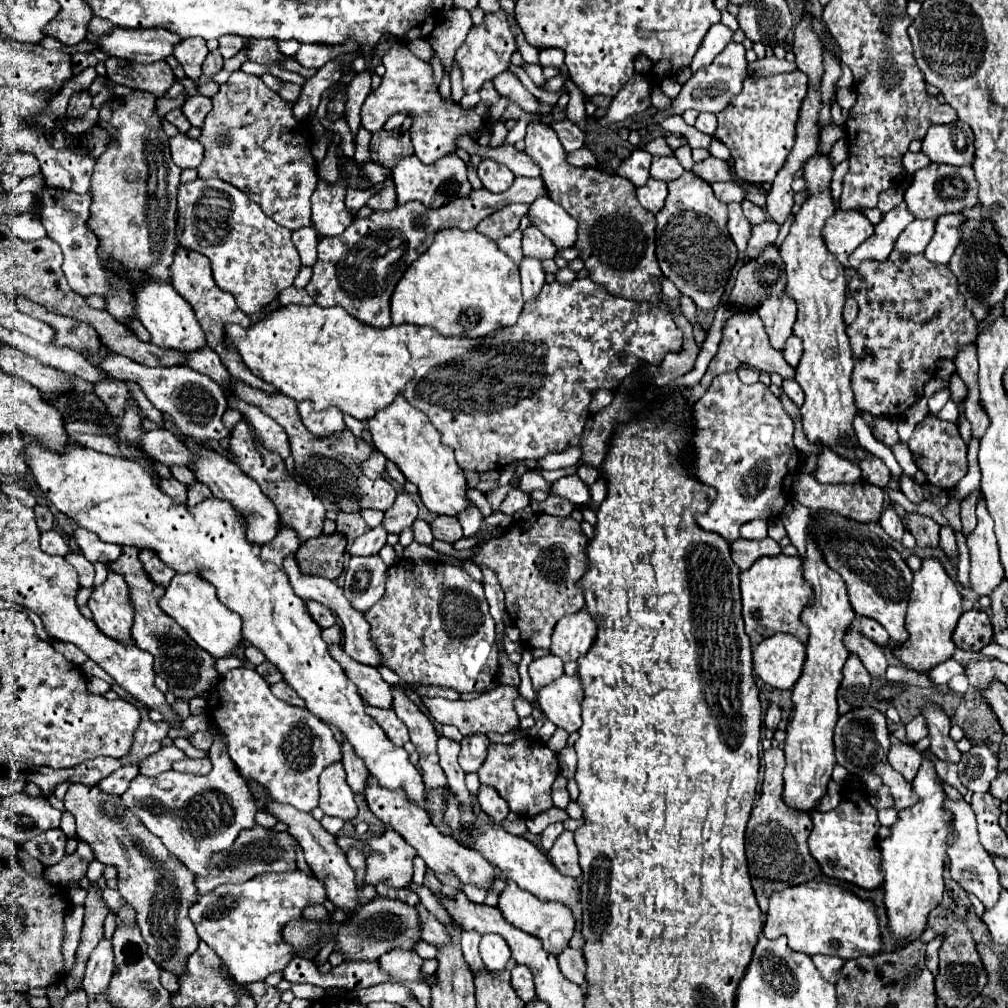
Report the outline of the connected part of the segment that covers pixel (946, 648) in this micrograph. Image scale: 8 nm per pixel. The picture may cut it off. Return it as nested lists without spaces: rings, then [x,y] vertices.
[[[936,557],[924,559],[922,567],[914,573],[914,583],[912,583],[910,601],[908,601],[906,629],[910,633],[910,639],[900,649],[896,649],[896,655],[910,669],[928,673],[934,665],[952,657],[956,649],[956,645],[952,643],[952,631],[960,615],[962,615],[962,595],[954,579],[948,575],[942,561],[938,561]]]

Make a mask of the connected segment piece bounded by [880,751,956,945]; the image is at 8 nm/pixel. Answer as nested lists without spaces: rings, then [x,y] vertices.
[[[922,753],[922,765],[912,781],[912,791],[918,795],[918,803],[898,811],[898,821],[892,827],[892,835],[882,841],[882,871],[884,871],[884,903],[888,909],[890,931],[904,943],[914,941],[926,929],[928,913],[942,901],[944,893],[944,861],[946,849],[952,837],[952,811],[944,807],[946,791],[944,783],[934,769],[934,755]]]

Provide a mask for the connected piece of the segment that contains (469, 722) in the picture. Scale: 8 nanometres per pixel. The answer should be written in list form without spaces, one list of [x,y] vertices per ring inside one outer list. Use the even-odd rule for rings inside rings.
[[[494,685],[492,689],[480,693],[476,699],[470,701],[450,701],[450,699],[430,699],[422,697],[422,703],[426,705],[428,713],[442,725],[454,725],[462,735],[474,735],[474,733],[508,733],[514,731],[520,725],[520,719],[514,711],[514,701],[518,699],[518,687],[512,685]]]

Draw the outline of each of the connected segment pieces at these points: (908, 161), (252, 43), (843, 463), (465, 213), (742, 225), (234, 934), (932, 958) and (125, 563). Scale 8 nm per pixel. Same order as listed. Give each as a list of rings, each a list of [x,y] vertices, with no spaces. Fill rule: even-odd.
[[[920,151],[920,153],[906,153],[904,155],[904,159],[902,159],[902,163],[904,163],[904,169],[912,175],[912,173],[916,173],[918,169],[922,169],[922,167],[926,167],[926,165],[930,165],[930,159]]]
[[[245,39],[244,51],[248,55],[250,61],[262,63],[262,65],[272,65],[278,69],[286,69],[286,71],[296,71],[300,73],[304,79],[316,75],[318,69],[304,69],[302,65],[296,63],[294,57],[286,57],[278,51],[278,41],[274,39]]]
[[[824,447],[818,457],[818,469],[814,475],[820,483],[854,483],[862,479],[858,461],[850,461]]]
[[[516,177],[514,185],[504,193],[492,193],[488,189],[480,189],[480,191],[472,191],[468,197],[464,197],[460,201],[452,201],[440,209],[424,209],[424,205],[420,205],[418,201],[410,201],[408,205],[396,207],[392,211],[374,211],[368,219],[356,219],[340,237],[322,237],[318,241],[318,259],[312,267],[312,279],[306,285],[306,291],[314,299],[314,303],[320,307],[338,305],[344,311],[348,311],[352,317],[356,317],[358,321],[364,321],[366,325],[374,325],[378,329],[384,329],[384,327],[392,325],[390,297],[392,297],[396,283],[400,281],[400,277],[406,271],[406,261],[408,261],[408,265],[412,265],[420,257],[418,249],[422,249],[422,253],[424,253],[432,245],[434,235],[440,229],[458,227],[462,231],[470,231],[470,229],[476,229],[476,225],[484,217],[502,209],[504,205],[508,205],[508,203],[528,203],[530,205],[536,197],[542,197],[542,195],[546,195],[546,185],[544,185],[542,177]]]
[[[728,203],[728,231],[730,231],[738,251],[746,251],[746,245],[752,237],[752,225],[744,217],[740,203]]]
[[[302,871],[292,873],[262,873],[252,877],[246,883],[240,885],[218,885],[214,891],[200,897],[190,907],[190,919],[198,931],[198,937],[214,949],[214,953],[224,959],[228,969],[232,969],[232,975],[236,981],[252,983],[252,981],[264,981],[270,973],[284,969],[292,959],[292,947],[282,941],[282,929],[288,921],[298,919],[302,915],[302,909],[306,903],[324,903],[326,891],[324,885],[316,877],[308,877]]]
[[[936,935],[926,947],[926,965],[934,975],[936,975],[936,969],[938,969],[938,949],[940,949],[940,945],[942,945],[942,935]]]
[[[122,547],[122,555],[110,563],[110,569],[124,575],[130,587],[130,597],[134,607],[132,639],[142,651],[148,651],[154,655],[156,673],[168,681],[168,687],[170,691],[176,693],[176,697],[184,697],[184,699],[198,697],[202,691],[212,689],[212,685],[216,685],[220,679],[218,671],[214,669],[214,657],[208,655],[204,649],[200,649],[188,637],[188,633],[176,621],[172,621],[172,617],[166,617],[166,613],[158,607],[158,599],[160,599],[160,593],[164,593],[164,589],[148,577],[148,573],[144,571],[144,565],[138,559],[138,553],[140,549],[136,547]]]

